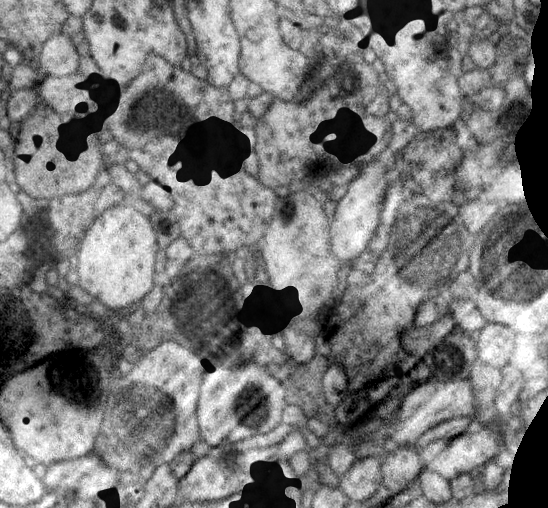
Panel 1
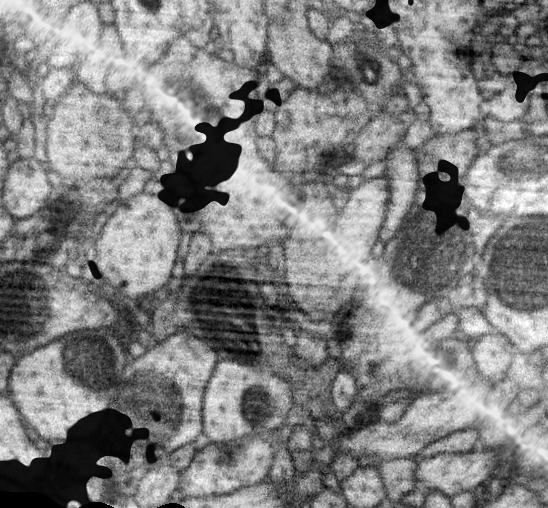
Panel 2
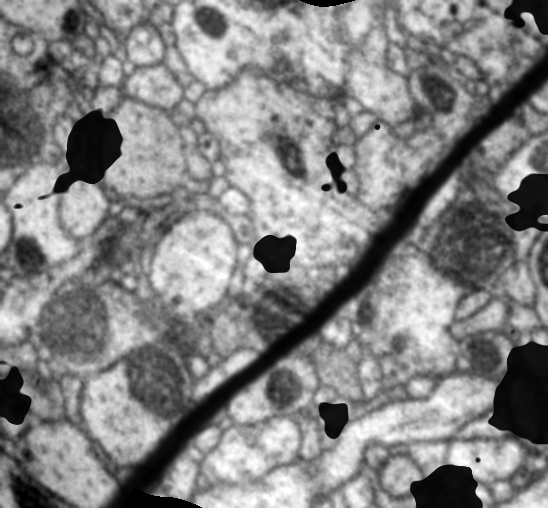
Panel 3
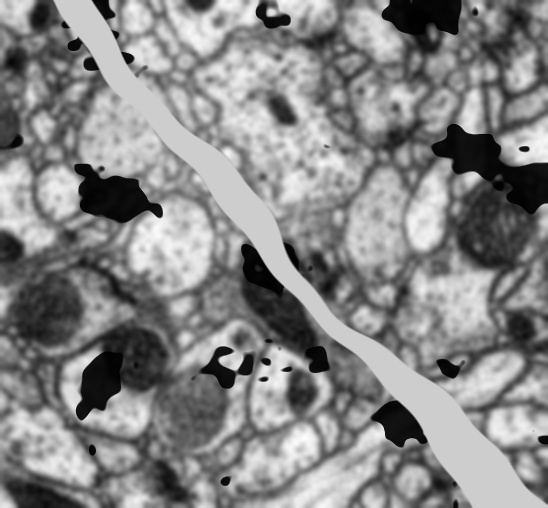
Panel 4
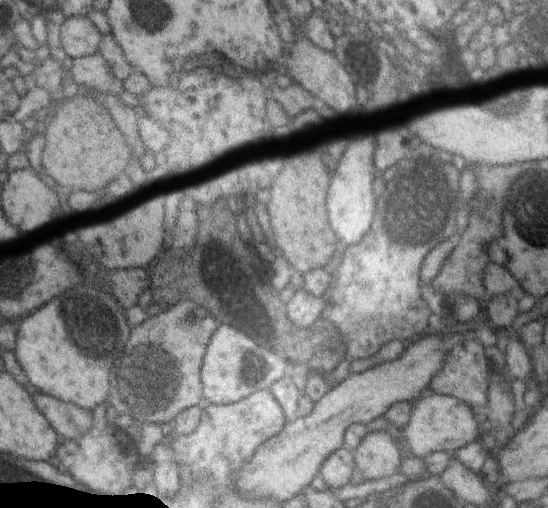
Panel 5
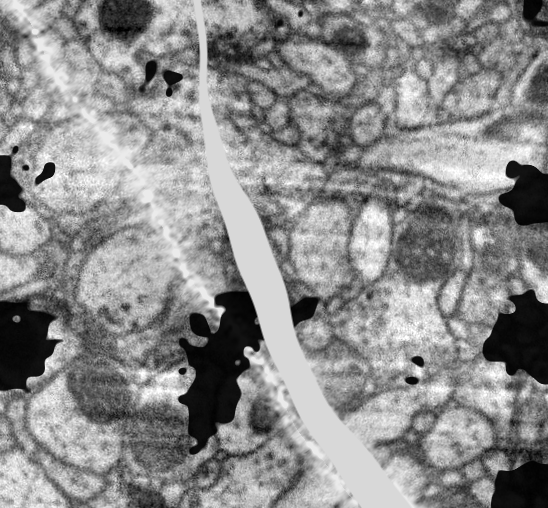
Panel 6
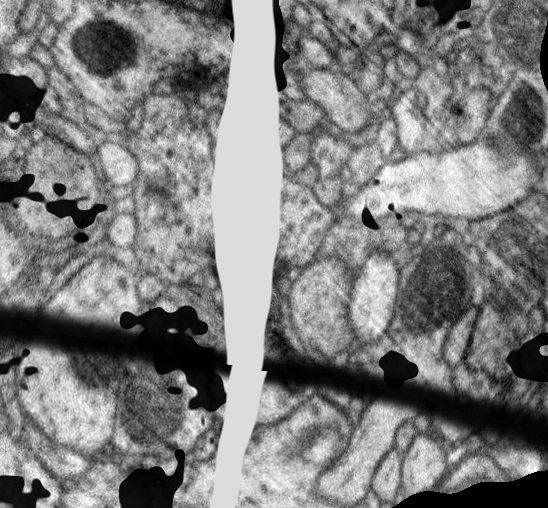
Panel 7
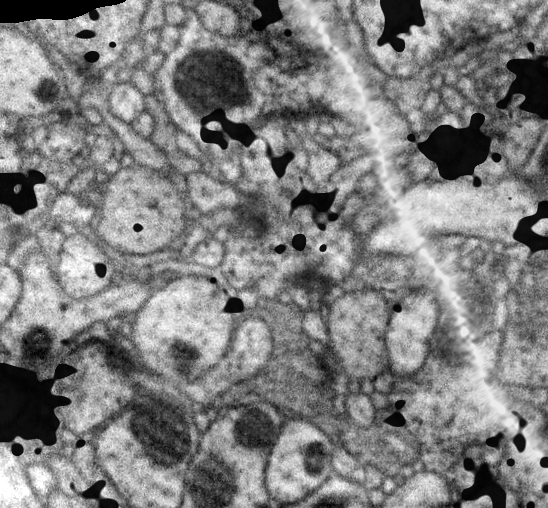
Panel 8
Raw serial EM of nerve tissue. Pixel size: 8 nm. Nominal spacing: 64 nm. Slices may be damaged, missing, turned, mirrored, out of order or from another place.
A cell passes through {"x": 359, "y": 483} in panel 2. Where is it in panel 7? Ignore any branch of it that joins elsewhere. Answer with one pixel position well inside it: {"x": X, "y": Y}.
{"x": 423, "y": 468}

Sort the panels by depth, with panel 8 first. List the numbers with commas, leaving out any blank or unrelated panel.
8, 7, 6, 5, 4, 3, 2, 1

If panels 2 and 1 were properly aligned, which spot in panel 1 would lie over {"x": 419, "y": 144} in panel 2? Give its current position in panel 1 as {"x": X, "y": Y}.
{"x": 402, "y": 145}

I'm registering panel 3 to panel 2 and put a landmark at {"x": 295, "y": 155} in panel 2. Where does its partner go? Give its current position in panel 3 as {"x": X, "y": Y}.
{"x": 376, "y": 189}

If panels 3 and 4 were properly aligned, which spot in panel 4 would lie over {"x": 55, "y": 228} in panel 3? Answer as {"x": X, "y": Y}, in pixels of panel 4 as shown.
{"x": 31, "y": 215}

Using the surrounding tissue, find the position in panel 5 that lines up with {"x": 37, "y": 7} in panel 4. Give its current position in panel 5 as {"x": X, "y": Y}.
{"x": 1, "y": 8}

